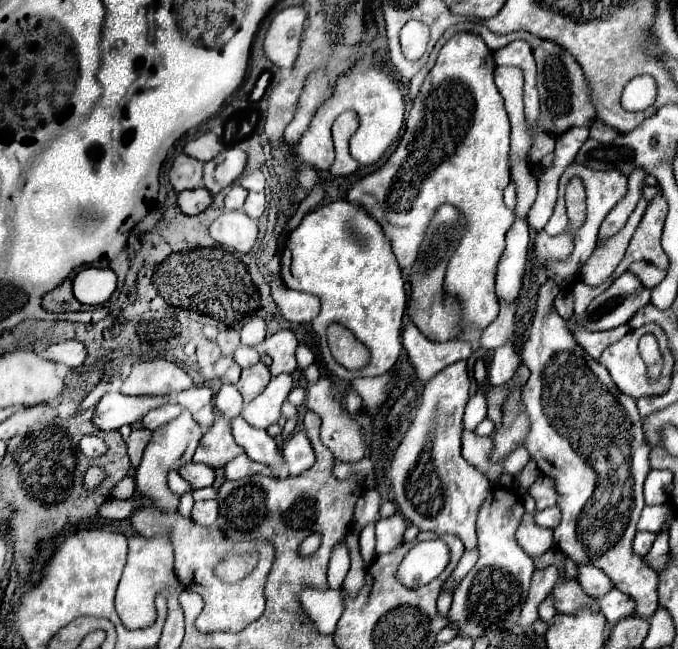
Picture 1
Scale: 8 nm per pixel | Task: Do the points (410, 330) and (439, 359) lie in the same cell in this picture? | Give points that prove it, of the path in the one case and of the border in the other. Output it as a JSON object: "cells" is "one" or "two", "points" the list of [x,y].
{"cells":"one","points":[[431,358],[438,363]]}

